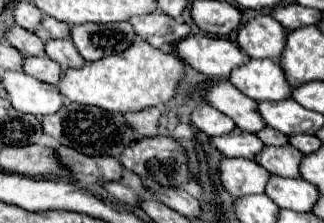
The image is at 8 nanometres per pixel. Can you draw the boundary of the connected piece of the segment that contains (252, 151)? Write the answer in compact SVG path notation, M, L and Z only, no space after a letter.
M234 128L232 132L228 132L224 136L214 136L208 142L210 142L210 146L214 146L218 152L222 152L228 158L240 156L240 158L252 160L264 148L264 144L254 134L244 132L240 128Z

